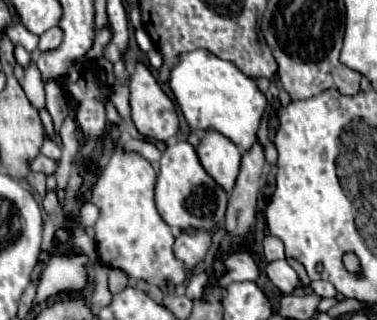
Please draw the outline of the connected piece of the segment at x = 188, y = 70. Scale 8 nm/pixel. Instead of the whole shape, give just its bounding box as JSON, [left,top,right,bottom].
[170,49,268,153]

